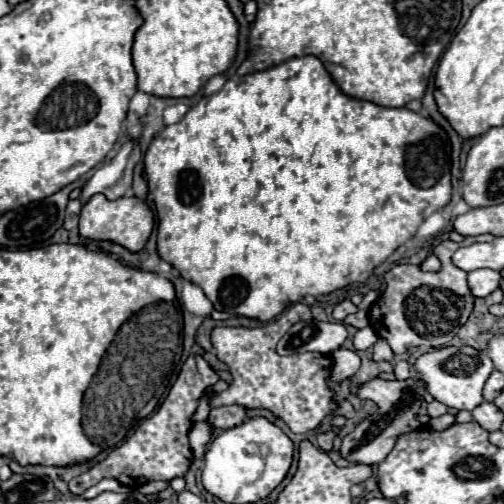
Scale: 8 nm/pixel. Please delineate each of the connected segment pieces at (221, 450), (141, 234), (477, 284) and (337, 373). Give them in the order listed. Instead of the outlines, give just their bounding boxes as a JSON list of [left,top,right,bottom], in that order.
[[202,417,294,503],[80,195,154,251],[468,269,500,297],[330,349,360,385]]

